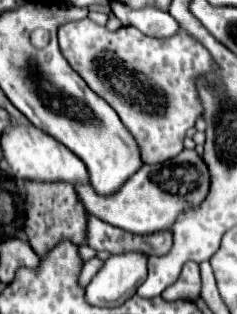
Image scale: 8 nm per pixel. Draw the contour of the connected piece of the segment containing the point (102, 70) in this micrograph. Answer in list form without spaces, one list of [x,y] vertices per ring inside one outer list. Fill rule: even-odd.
[[[88,20],[60,26],[58,44],[62,56],[88,88],[116,110],[136,140],[144,164],[166,162],[182,152],[186,130],[192,128],[202,114],[192,78],[214,70],[214,62],[210,62],[210,54],[206,54],[204,46],[188,34],[182,34],[182,30],[168,40],[156,40],[132,26],[108,32],[104,26]]]

